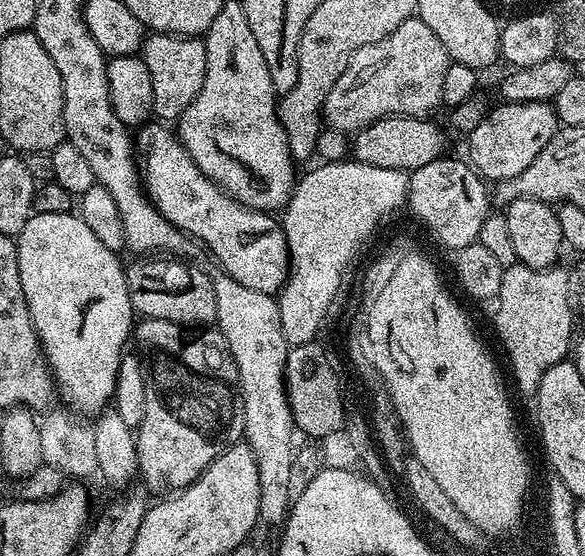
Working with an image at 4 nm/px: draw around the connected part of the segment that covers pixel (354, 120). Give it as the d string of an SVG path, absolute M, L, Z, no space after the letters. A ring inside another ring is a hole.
M409 18L403 24L399 24L399 28L391 32L391 36L353 51L347 65L341 71L339 80L327 96L323 111L324 121L334 130L356 132L364 126L370 126L372 122L379 121L380 118L428 115L428 110L442 105L443 72L447 72L450 61L435 32L431 32L431 28L427 28L427 24L423 24L420 18Z

